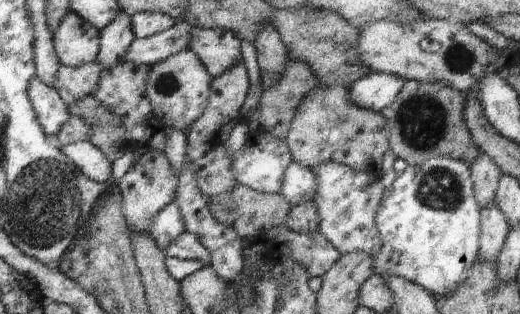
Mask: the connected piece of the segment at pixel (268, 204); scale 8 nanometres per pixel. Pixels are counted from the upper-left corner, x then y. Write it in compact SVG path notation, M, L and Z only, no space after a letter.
M236 185L230 193L221 194L208 201L210 212L218 222L231 226L243 238L250 239L264 230L285 224L292 205L281 193L259 193L246 185Z

